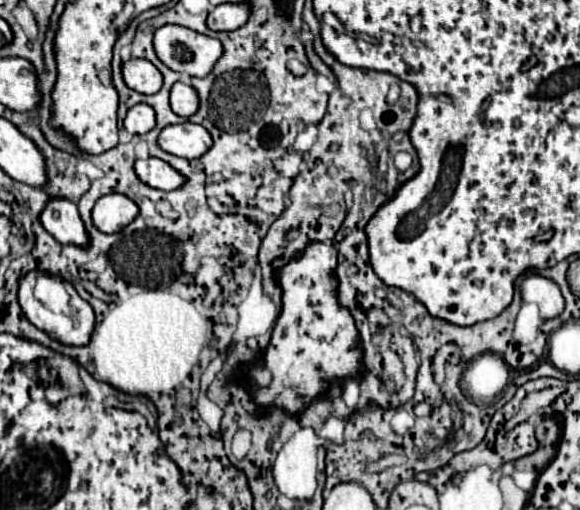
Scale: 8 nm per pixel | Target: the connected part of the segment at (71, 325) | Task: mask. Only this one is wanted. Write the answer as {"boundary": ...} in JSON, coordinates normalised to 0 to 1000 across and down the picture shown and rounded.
{"boundary":[[[55,531],[55,535],[48,535],[41,547],[34,547],[31,586],[34,586],[34,602],[38,602],[41,618],[48,622],[48,629],[52,629],[55,637],[62,637],[69,649],[83,653],[90,665],[103,669],[107,676],[124,676],[124,680],[152,676],[152,669],[155,669],[155,661],[159,661],[159,653],[162,653],[162,633],[166,633],[162,610],[159,610],[159,602],[152,598],[152,590],[145,590],[145,586],[131,575],[131,567],[128,567],[121,555],[110,551],[110,563],[114,563],[114,571],[124,578],[124,598],[134,606],[134,614],[131,614],[131,625],[124,625],[124,622],[117,622],[117,618],[110,618],[110,614],[93,614],[93,610],[86,610],[83,602],[76,602],[69,590],[62,590],[62,582],[59,582],[62,547],[66,547],[66,531]]]}

